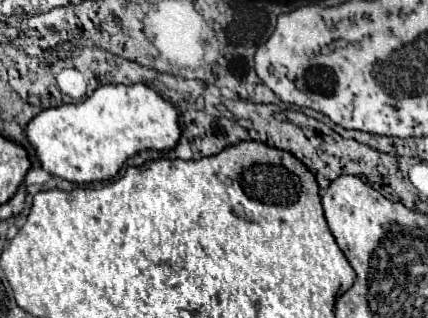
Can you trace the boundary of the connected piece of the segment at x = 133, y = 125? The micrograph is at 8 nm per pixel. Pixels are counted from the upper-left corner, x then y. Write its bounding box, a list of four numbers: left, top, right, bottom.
[24,85,180,183]

